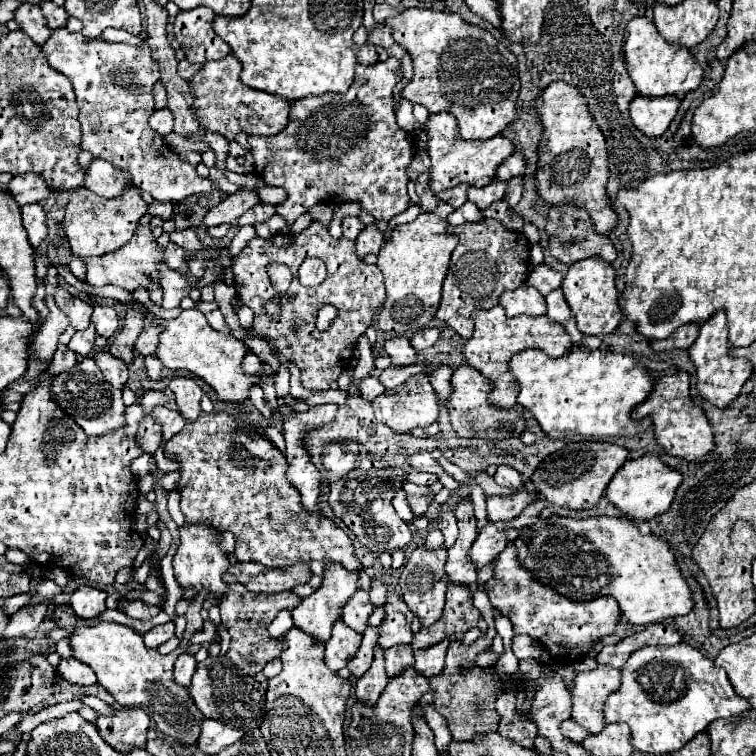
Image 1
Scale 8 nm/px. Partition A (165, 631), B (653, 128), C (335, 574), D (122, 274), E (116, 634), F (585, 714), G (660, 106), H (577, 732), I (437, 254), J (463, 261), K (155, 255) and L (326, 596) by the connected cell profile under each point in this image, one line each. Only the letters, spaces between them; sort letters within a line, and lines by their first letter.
A
B G
C L
D K
E
F
H
I
J

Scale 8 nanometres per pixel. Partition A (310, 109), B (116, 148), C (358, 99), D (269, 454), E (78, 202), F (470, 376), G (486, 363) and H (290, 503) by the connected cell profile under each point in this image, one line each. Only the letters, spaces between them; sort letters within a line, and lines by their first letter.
A C
B
D H
E
F
G

